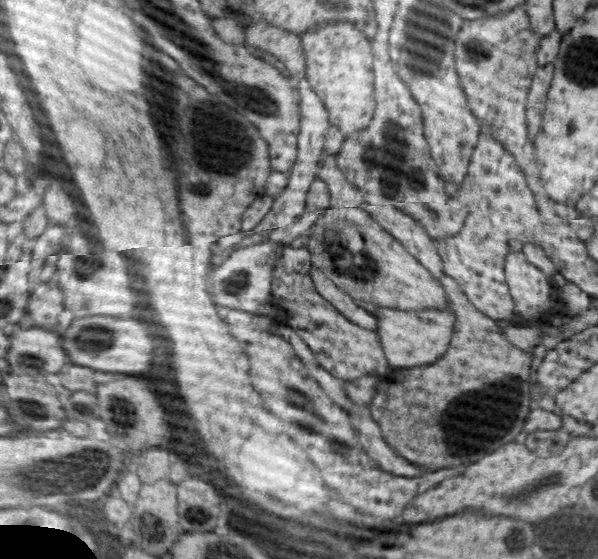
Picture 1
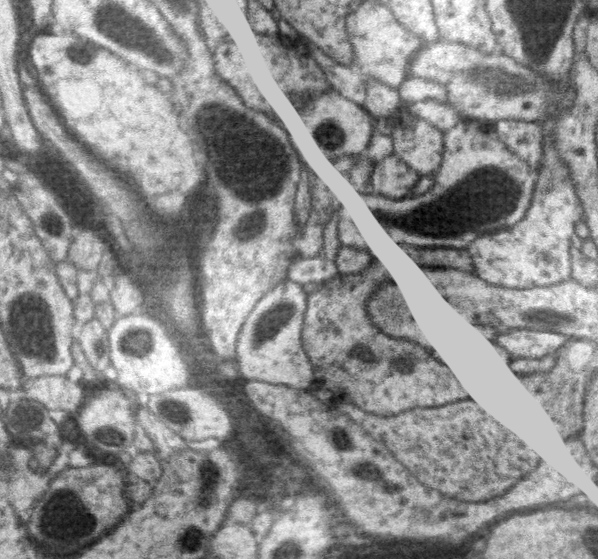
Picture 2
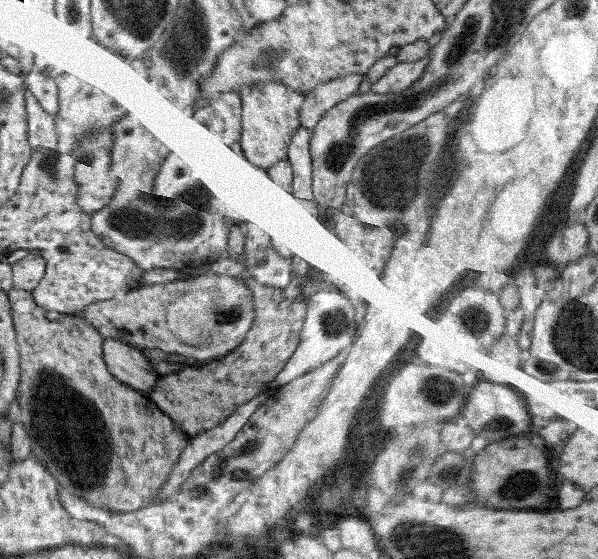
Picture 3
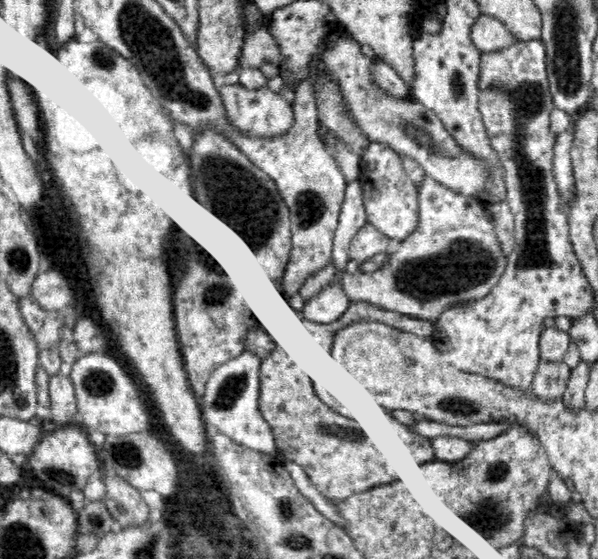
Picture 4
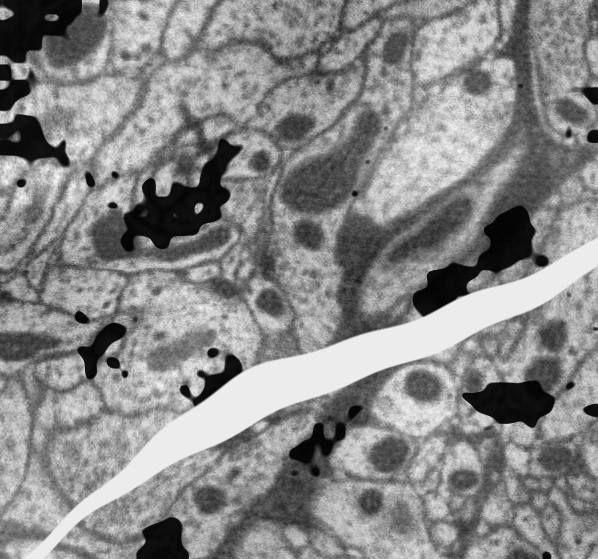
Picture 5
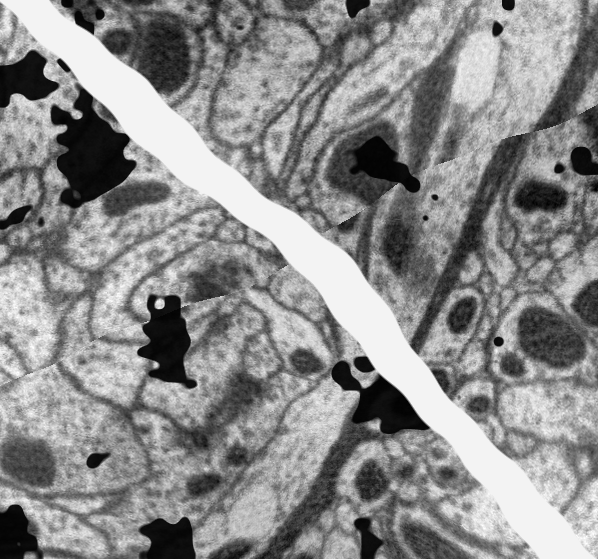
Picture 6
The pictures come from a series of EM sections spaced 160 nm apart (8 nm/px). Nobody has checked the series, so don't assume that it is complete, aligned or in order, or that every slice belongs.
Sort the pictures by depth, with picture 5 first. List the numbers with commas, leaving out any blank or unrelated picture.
5, 2, 4, 3, 1, 6

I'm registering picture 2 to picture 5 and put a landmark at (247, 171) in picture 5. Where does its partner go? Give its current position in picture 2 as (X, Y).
(346, 141)

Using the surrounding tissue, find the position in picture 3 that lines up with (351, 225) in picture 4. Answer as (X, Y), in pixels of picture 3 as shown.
(293, 167)

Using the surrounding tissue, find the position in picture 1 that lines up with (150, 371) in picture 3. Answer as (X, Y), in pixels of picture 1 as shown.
(405, 343)

